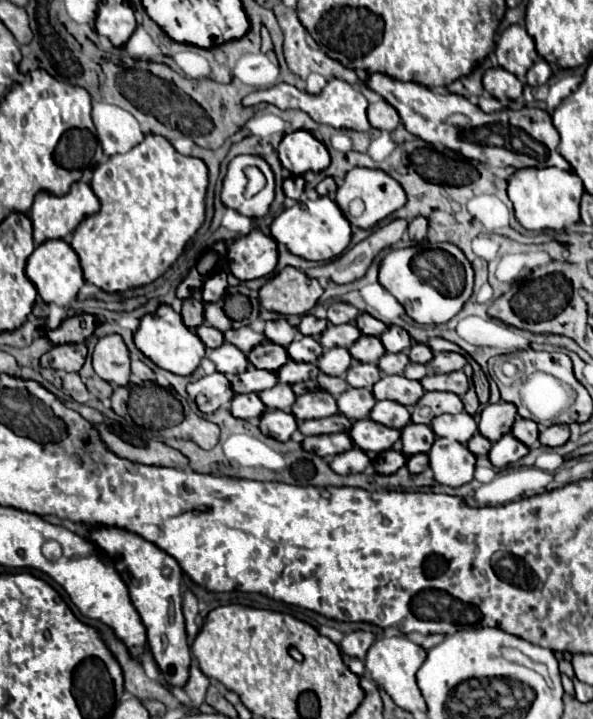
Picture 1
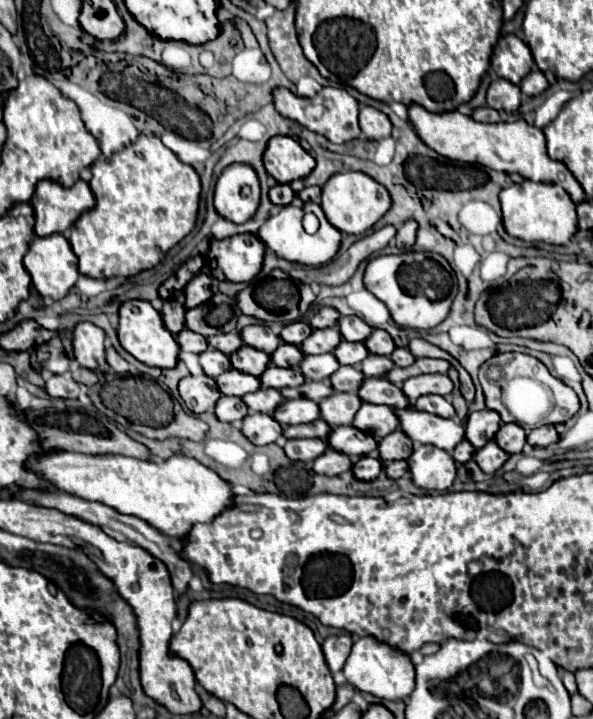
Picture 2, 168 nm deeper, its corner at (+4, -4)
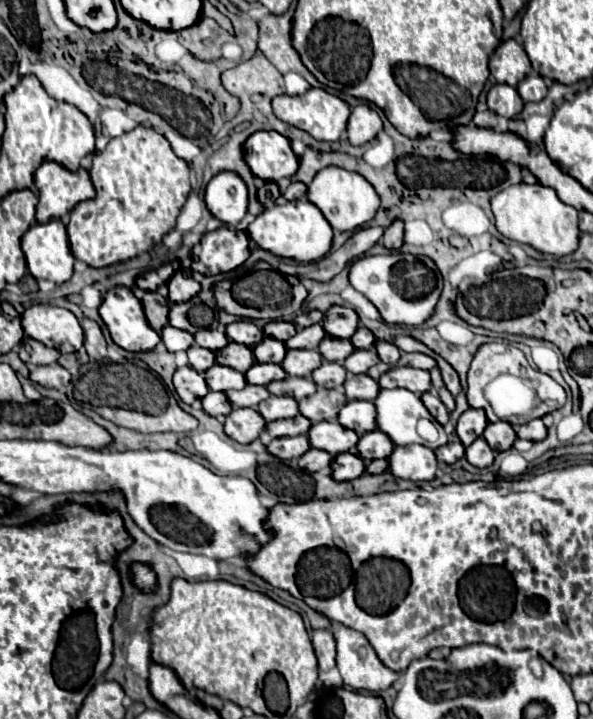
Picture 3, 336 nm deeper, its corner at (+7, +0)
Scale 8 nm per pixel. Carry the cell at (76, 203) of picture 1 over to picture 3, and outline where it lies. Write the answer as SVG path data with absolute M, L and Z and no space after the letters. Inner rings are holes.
M46 160L34 174L34 190L38 194L36 220L50 222L64 218L80 200L96 196L88 170L70 172L62 164Z

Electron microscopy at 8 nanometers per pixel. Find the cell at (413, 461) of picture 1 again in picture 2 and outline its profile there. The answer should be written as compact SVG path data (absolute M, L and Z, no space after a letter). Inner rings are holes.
M397 460L397 462L387 464L387 466L385 466L385 472L387 472L387 476L389 476L389 478L397 480L397 478L405 476L405 474L409 472L409 468L407 468L407 462L405 462L405 460Z

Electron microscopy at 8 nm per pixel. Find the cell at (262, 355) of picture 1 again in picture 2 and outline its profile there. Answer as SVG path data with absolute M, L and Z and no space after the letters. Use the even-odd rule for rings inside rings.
M241 346L229 358L231 358L233 368L247 372L247 374L253 374L253 376L261 376L269 368L269 362L271 362L269 354L259 352L257 348L251 348L251 346Z

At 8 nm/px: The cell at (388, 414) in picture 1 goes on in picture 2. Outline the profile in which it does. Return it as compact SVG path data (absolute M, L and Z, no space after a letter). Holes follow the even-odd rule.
M363 404L359 412L355 414L353 426L373 434L377 440L385 438L387 434L395 432L399 428L399 418L389 406L377 406L377 404Z

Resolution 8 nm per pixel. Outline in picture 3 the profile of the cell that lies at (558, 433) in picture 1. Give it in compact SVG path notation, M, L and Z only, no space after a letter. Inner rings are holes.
M530 420L528 424L520 426L518 428L518 438L524 438L524 440L544 440L546 438L546 426L542 424L542 420Z

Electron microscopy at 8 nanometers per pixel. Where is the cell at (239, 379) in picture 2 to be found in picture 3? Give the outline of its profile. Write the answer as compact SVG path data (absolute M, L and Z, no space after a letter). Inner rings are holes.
M214 364L212 368L208 368L204 372L204 378L206 378L206 384L208 384L210 390L220 390L220 392L242 390L246 386L244 374L236 372L234 368L220 366L220 364Z

